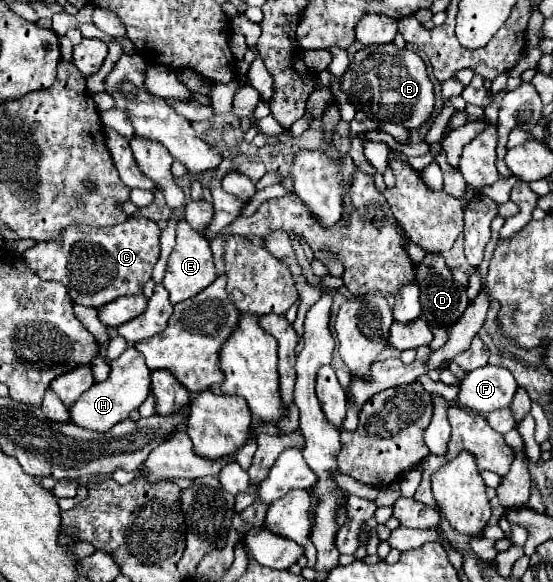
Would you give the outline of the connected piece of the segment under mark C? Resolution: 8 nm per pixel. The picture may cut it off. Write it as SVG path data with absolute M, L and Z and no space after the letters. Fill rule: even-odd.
M130 217L112 227L72 225L60 237L36 243L22 257L40 279L64 283L74 303L98 309L118 297L142 293L160 255L158 235L158 225L144 217Z

